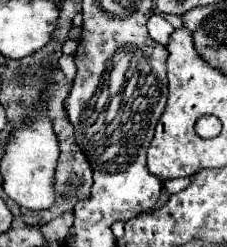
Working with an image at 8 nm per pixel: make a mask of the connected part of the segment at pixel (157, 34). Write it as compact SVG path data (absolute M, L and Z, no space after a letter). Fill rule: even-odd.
M152 16L152 18L148 20L148 30L150 30L152 40L156 40L156 42L162 44L162 46L168 44L170 34L174 32L174 28L172 28L170 22L166 22L164 18L156 18L156 16Z

